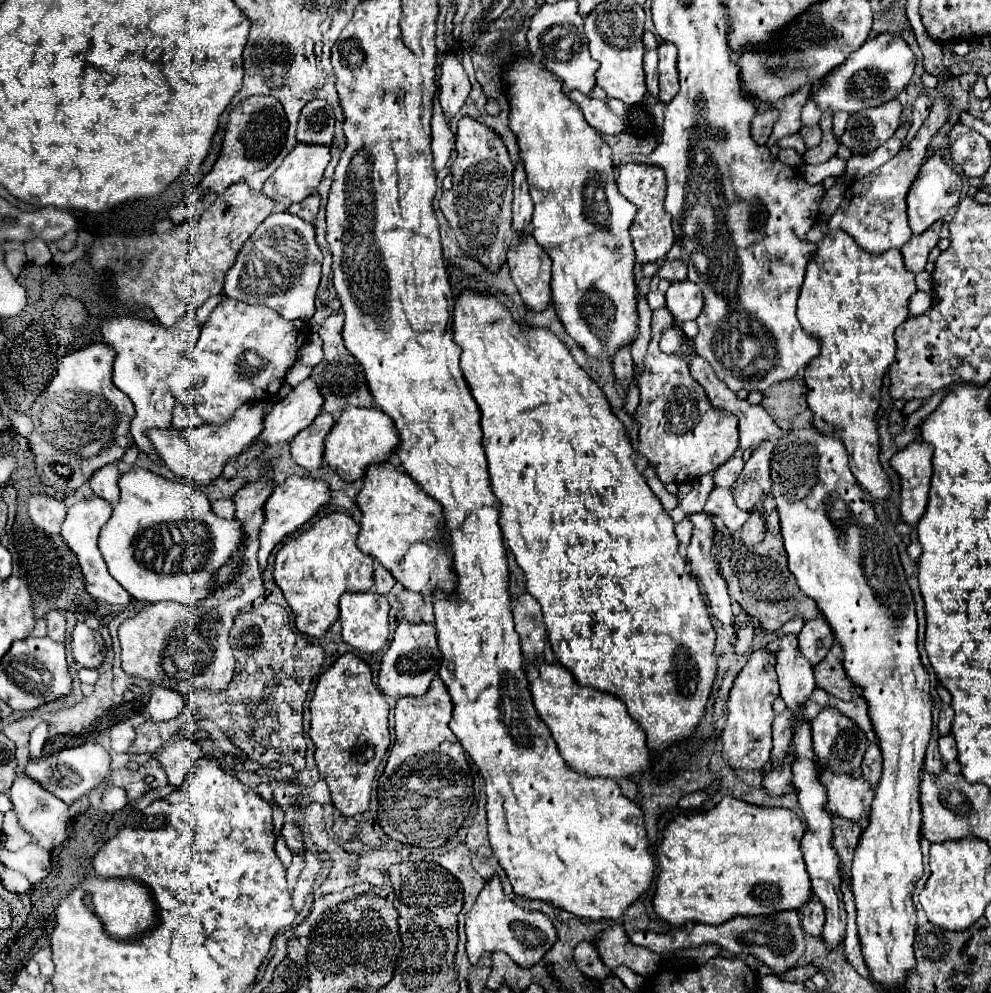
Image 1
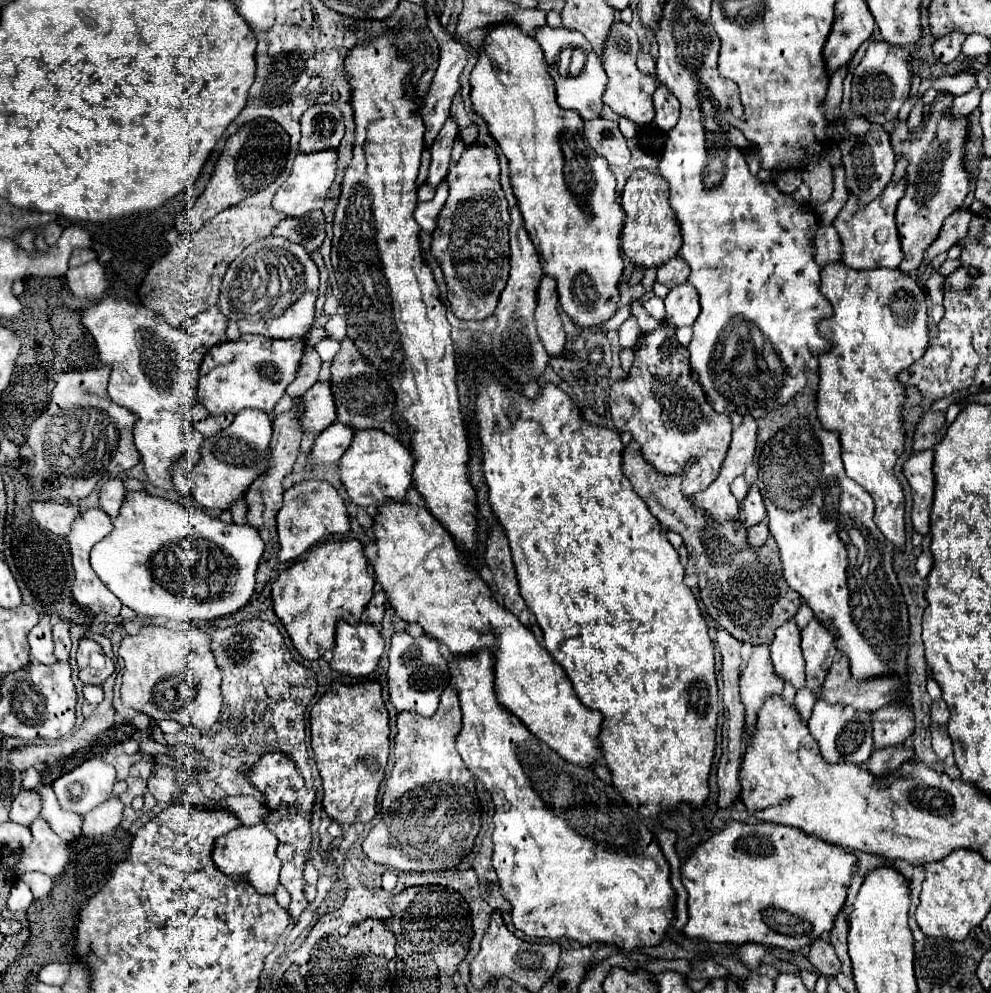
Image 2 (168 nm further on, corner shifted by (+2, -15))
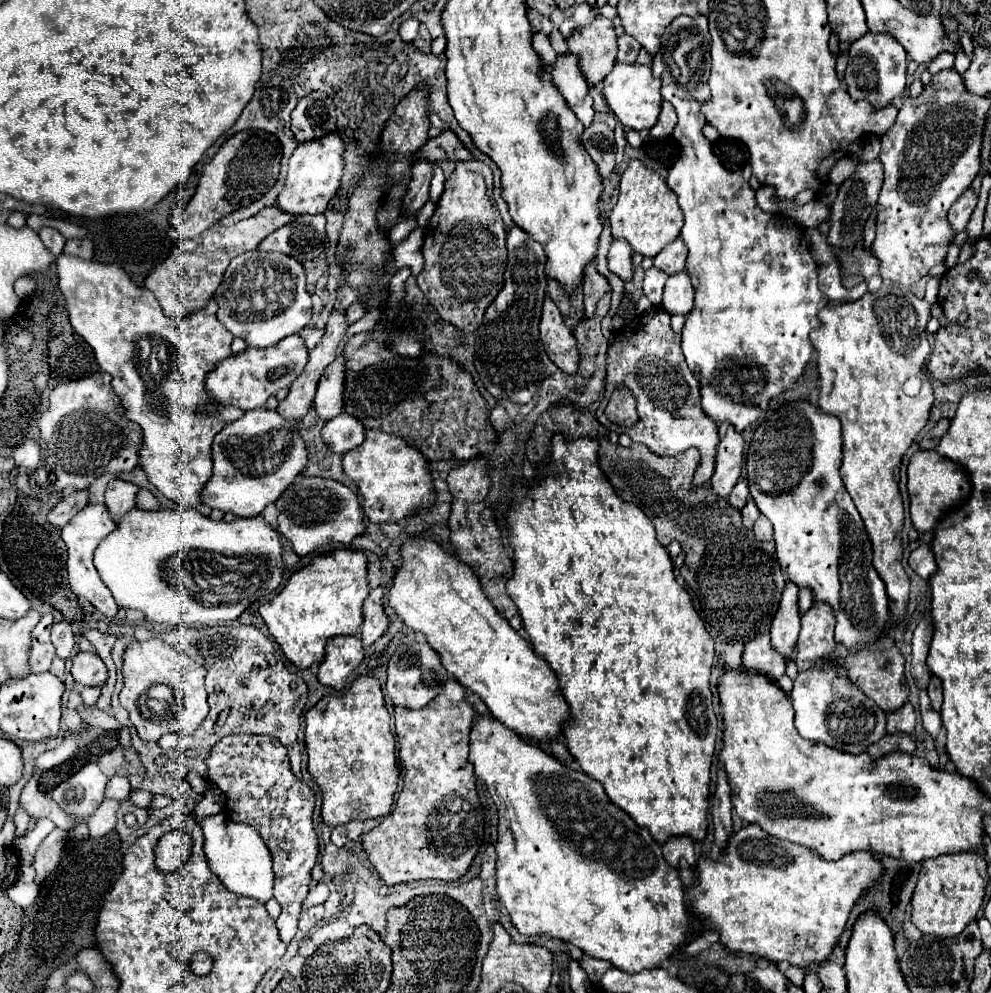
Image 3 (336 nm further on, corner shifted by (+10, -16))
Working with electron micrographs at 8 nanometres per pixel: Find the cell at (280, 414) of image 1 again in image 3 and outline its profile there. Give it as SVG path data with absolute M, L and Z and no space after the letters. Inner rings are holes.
M340 354L332 364L326 366L314 398L314 408L322 420L330 420L342 412L344 380L346 380L346 358Z

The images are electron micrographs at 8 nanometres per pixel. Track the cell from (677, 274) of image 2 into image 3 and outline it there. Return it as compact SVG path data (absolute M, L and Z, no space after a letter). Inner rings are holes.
M680 238L674 240L674 242L670 242L654 258L654 266L660 268L660 270L664 270L666 274L676 274L676 272L684 270L684 266L686 266L686 244L682 244Z

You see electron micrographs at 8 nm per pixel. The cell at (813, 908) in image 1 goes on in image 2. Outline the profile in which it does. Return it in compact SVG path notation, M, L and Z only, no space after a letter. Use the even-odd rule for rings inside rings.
M814 939L808 947L806 959L822 973L822 975L836 975L840 971L840 961L834 953L834 947L826 939Z

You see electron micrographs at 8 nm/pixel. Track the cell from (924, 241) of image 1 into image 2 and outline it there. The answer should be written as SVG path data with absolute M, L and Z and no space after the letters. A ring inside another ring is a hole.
M970 209L954 211L954 213L944 221L938 239L928 247L924 259L934 259L934 257L938 257L940 253L946 253L952 245L956 245L956 241L960 241L960 239L966 235L968 223L970 223Z

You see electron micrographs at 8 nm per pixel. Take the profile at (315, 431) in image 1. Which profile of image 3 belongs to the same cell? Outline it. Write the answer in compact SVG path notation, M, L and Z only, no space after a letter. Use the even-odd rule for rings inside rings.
M342 412L324 424L322 438L330 450L336 454L346 454L364 442L364 426L360 420L354 420L354 416Z

